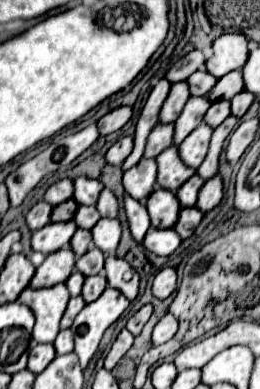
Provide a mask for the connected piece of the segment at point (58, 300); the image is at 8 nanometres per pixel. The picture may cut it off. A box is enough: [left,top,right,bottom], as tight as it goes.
[17,285,69,343]

